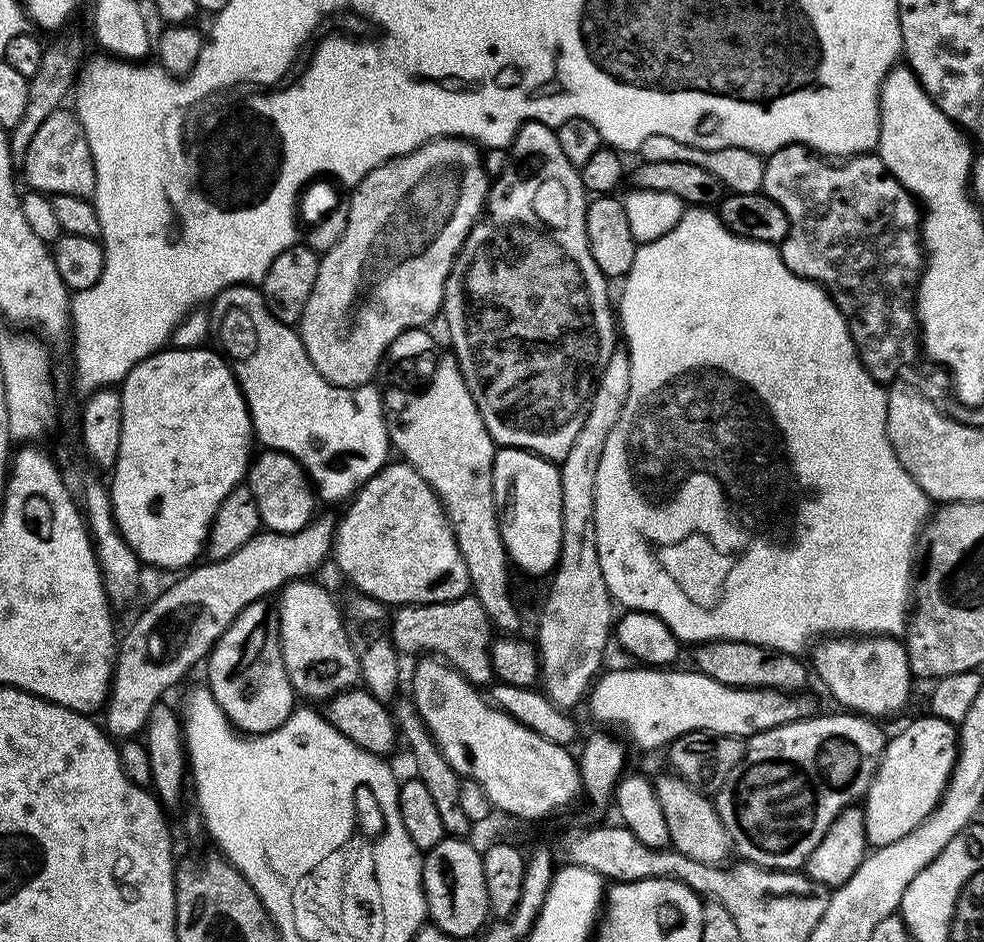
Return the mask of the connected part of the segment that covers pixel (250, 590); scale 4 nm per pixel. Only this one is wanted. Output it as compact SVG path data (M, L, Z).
M317 515L315 518L311 519L304 528L298 530L296 533L278 533L269 530L261 530L256 533L254 538L250 538L250 542L246 542L240 548L234 548L229 551L228 556L224 560L213 560L211 562L200 562L195 566L187 569L183 573L184 576L181 580L176 580L140 617L137 618L136 624L132 624L128 628L128 633L121 635L118 640L118 651L114 657L114 671L112 674L112 687L110 689L110 695L106 701L106 711L103 713L104 720L102 719L103 727L106 729L109 736L113 738L132 738L137 734L143 733L144 725L148 723L148 715L150 710L156 704L161 703L165 699L164 692L168 692L196 663L203 661L207 657L208 653L212 651L212 647L218 642L218 638L222 633L224 633L229 626L234 622L234 618L238 618L238 614L242 610L246 610L246 606L256 603L257 600L263 600L265 598L271 597L272 595L279 593L280 589L284 587L285 584L293 581L299 580L301 578L311 577L312 572L316 572L324 564L324 559L329 559L330 553L334 548L334 537L336 535L337 521L335 519L331 520L328 516Z

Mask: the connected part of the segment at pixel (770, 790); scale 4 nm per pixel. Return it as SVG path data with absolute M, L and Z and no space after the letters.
M837 711L837 716L819 716L813 714L805 716L803 720L795 720L782 726L774 726L765 732L759 732L747 737L744 757L730 770L730 774L719 785L718 791L714 796L714 803L717 814L722 818L722 826L726 826L728 837L732 839L732 847L737 853L741 852L743 859L749 864L757 864L763 868L775 868L777 870L800 870L808 860L810 850L822 842L826 830L831 824L837 823L841 819L840 811L848 808L852 803L863 801L868 795L868 787L872 785L872 776L876 773L876 767L880 764L880 755L884 752L886 735L879 728L875 719L861 716L859 714L849 714L847 711Z

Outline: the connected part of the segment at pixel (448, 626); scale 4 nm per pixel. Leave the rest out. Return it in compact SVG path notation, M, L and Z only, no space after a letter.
M469 594L437 604L405 604L393 612L396 613L393 614L392 620L390 616L390 635L397 653L431 654L457 668L471 684L485 686L484 684L493 683L494 625L488 619L482 602L478 602L475 596Z

